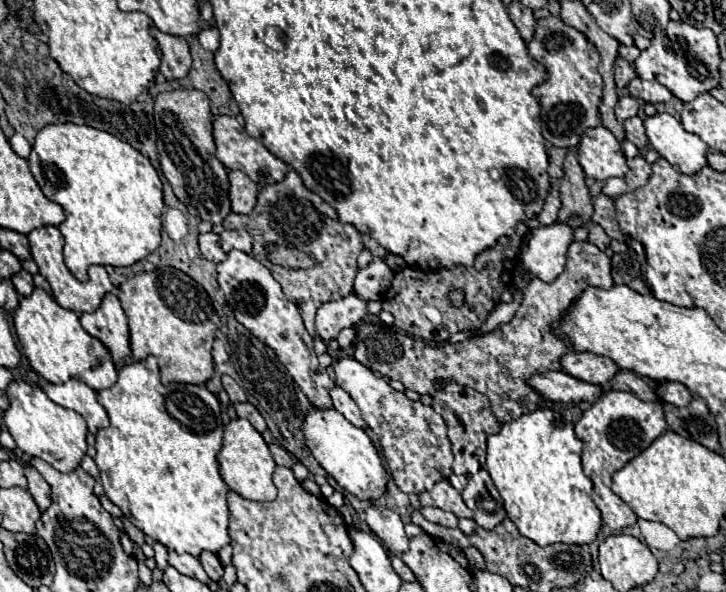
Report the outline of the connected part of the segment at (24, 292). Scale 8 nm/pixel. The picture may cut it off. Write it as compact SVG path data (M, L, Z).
M21 270L21 272L13 274L13 276L11 276L11 282L13 282L15 290L17 290L21 296L29 296L29 294L33 292L33 288L35 288L33 276L31 276L27 270Z

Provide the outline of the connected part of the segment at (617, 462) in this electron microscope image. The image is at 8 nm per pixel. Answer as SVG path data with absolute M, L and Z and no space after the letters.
M615 390L605 392L603 398L599 398L589 410L585 410L581 420L575 424L575 434L585 444L581 452L581 462L585 476L593 482L591 498L601 510L601 518L609 528L621 530L637 522L635 512L615 492L611 492L613 472L621 470L631 458L641 454L665 430L667 422L661 404L643 402L629 392L615 392Z

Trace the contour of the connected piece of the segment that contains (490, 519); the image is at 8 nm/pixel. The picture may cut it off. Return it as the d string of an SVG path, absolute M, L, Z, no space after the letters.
M477 474L469 478L469 484L461 492L461 496L467 508L473 510L473 520L485 530L495 528L507 516L505 508L497 508L493 496L485 488L485 482Z

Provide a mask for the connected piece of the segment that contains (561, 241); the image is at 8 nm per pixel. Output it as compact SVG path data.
M551 224L531 230L525 238L519 262L531 276L553 282L565 268L565 254L573 230L567 224Z

